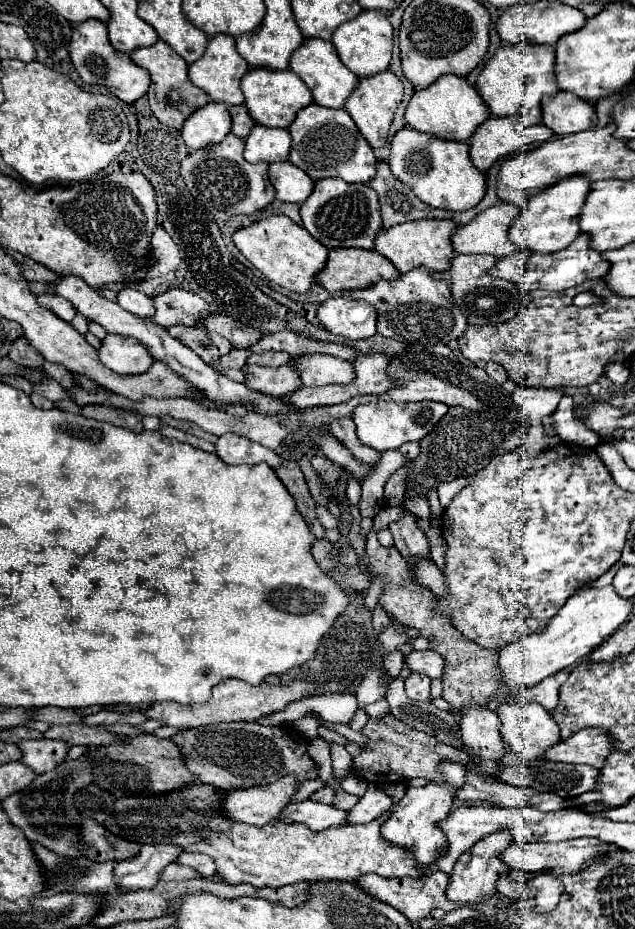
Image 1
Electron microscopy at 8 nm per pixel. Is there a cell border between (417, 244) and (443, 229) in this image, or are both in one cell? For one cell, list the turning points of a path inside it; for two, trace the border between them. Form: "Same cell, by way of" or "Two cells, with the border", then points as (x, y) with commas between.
Same cell, by way of (428, 237)

